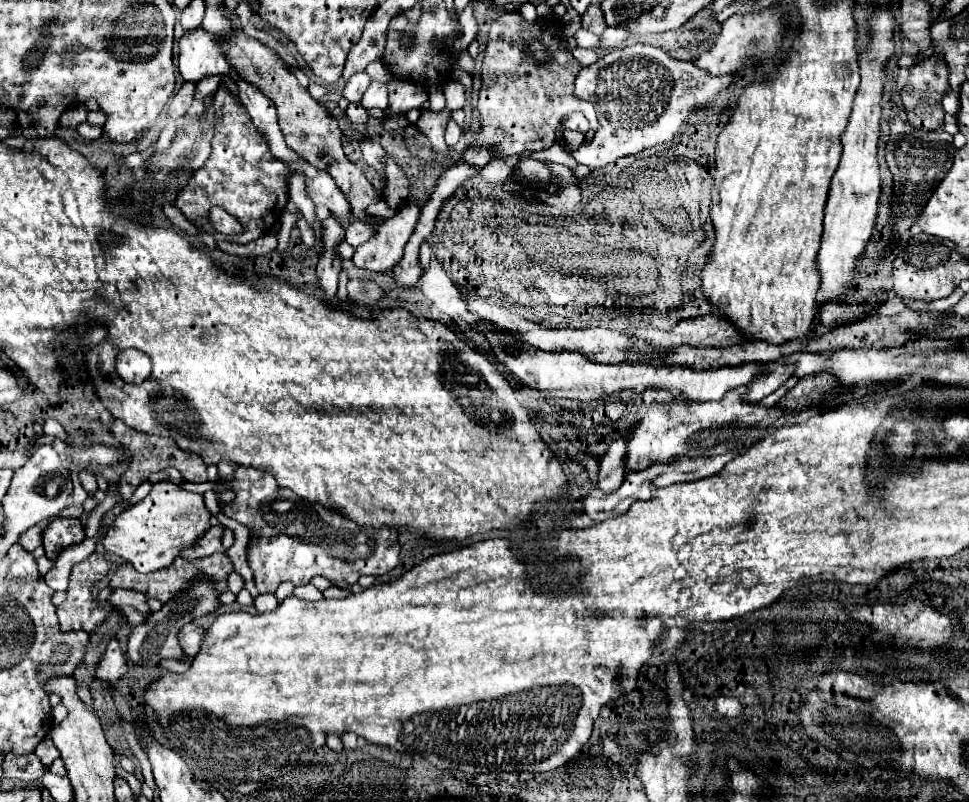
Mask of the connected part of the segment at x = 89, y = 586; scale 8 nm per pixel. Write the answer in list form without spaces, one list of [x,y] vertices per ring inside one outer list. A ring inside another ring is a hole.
[[[91,553],[85,561],[77,563],[69,575],[69,587],[67,587],[67,599],[57,607],[57,615],[59,615],[59,623],[61,623],[61,631],[67,633],[67,631],[75,631],[75,629],[83,629],[87,633],[93,633],[97,631],[105,619],[107,619],[107,611],[105,607],[97,601],[97,597],[93,595],[93,587],[101,583],[101,575],[107,575],[109,573],[109,561],[103,557],[103,555],[97,555],[97,553]]]

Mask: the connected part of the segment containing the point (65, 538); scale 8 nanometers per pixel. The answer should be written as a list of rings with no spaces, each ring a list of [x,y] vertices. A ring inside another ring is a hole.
[[[55,517],[43,531],[43,547],[45,555],[55,561],[57,553],[73,543],[81,543],[85,539],[85,531],[79,519],[63,519]]]

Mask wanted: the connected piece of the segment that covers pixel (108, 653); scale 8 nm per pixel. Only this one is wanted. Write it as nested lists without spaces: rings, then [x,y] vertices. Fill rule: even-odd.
[[[113,639],[97,663],[97,679],[103,683],[115,683],[119,677],[125,675],[125,671],[127,671],[127,659],[121,653],[117,639]]]

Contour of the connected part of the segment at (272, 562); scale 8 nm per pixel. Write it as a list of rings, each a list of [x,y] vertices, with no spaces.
[[[237,467],[233,481],[215,485],[215,493],[221,489],[231,489],[235,493],[235,499],[223,505],[221,513],[257,531],[259,539],[249,545],[249,567],[255,575],[259,593],[275,593],[285,581],[307,585],[315,575],[357,583],[361,575],[385,575],[399,563],[395,531],[389,527],[359,527],[341,513],[321,507],[321,503],[309,503],[293,491],[281,489],[269,473]]]

